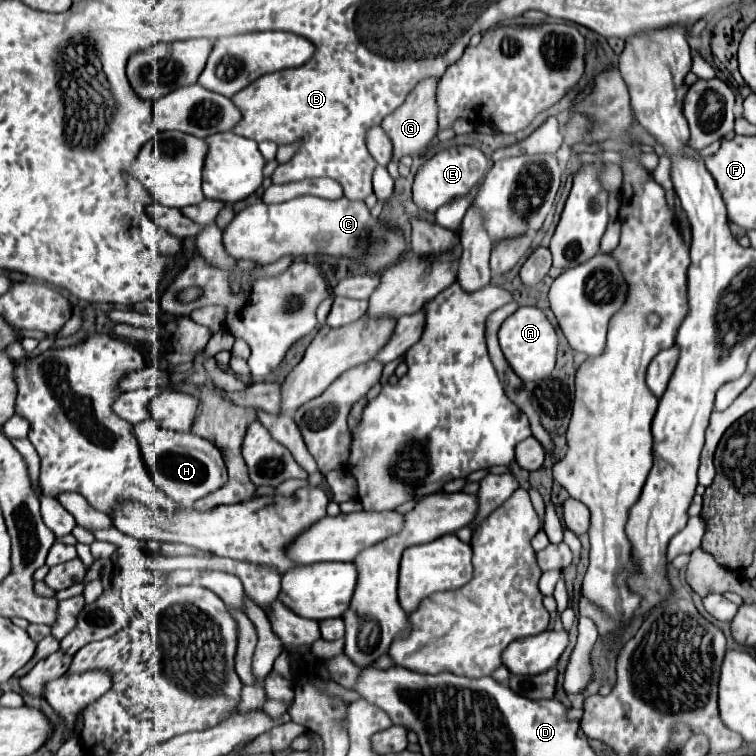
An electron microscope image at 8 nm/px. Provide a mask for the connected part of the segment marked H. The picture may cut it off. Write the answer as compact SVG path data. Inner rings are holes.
M152 419L142 421L140 425L134 425L134 435L140 443L140 451L142 451L146 467L150 469L150 477L154 485L180 505L192 505L200 497L220 489L224 481L228 479L222 455L218 453L216 447L208 445L206 439L188 435L188 433L174 433L170 429L158 427ZM192 443L196 445L196 449L186 447Z

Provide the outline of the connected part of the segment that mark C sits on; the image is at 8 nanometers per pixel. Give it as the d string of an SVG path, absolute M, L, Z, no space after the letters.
M312 195L276 205L266 205L260 201L242 209L222 231L222 243L230 257L252 259L260 265L274 263L282 255L324 253L364 261L364 265L368 265L372 271L382 271L406 251L404 235L398 231L388 231L378 219L372 219L364 201L348 201L346 197L328 201Z

